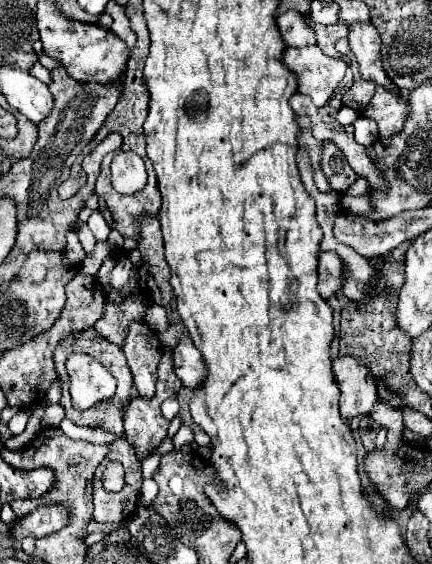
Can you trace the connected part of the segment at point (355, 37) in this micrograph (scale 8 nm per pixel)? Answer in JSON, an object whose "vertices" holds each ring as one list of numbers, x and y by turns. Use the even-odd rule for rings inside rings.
{"vertices":[[351,23,347,39,351,53,359,63,361,77,371,79,373,83,387,87,391,91,395,89,399,93,399,89,391,83,391,79,385,75,381,67,381,37,373,23]]}

